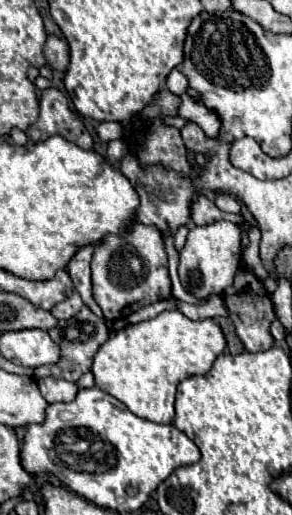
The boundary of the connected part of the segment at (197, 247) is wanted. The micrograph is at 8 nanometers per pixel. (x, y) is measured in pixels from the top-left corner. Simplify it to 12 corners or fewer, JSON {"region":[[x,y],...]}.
{"region":[[229,221],[189,229],[179,279],[205,299],[233,285],[241,229]]}

